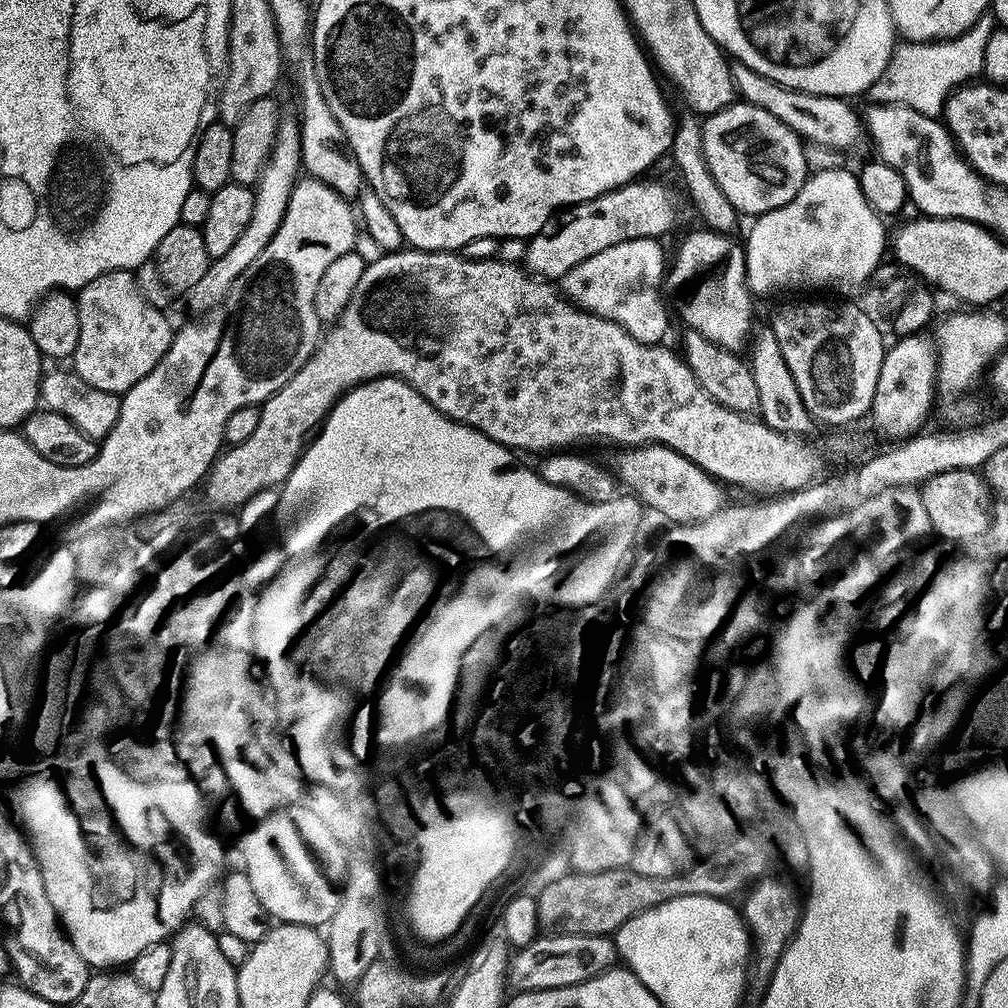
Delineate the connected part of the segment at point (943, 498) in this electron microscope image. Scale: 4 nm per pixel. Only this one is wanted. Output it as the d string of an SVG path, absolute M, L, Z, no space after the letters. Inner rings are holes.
M945 467L944 472L934 474L925 480L920 488L922 503L926 505L926 514L934 522L937 537L959 542L979 540L992 525L992 506L994 493L979 471L970 468Z

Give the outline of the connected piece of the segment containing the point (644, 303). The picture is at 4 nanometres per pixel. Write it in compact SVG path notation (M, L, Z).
M638 238L606 246L562 277L568 298L588 312L618 322L635 340L658 344L668 332L668 304L664 301L664 248L659 239Z

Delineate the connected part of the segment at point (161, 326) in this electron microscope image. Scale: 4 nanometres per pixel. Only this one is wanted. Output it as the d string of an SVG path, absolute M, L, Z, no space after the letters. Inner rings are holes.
M131 271L107 272L85 288L79 289L80 301L80 329L78 330L78 346L70 357L70 364L74 371L82 378L82 382L90 382L90 386L98 386L98 390L123 394L129 392L158 362L168 353L172 344L174 329L168 321L168 316L153 301L144 295L140 281Z

